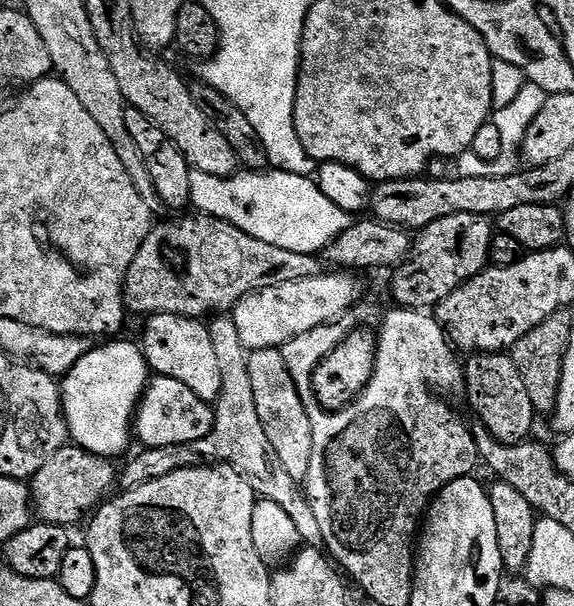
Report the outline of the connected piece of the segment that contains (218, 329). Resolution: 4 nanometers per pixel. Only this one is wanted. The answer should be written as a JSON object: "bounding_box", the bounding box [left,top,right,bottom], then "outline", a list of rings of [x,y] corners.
{"bounding_box":[121,313,324,548],"outline":[[[218,313],[209,320],[208,326],[212,350],[216,352],[216,362],[220,368],[220,398],[216,403],[214,424],[208,437],[200,437],[200,441],[192,441],[179,447],[148,447],[139,450],[139,455],[127,465],[126,471],[124,467],[121,472],[121,486],[126,489],[139,487],[148,481],[168,477],[168,473],[185,467],[235,467],[246,478],[248,485],[252,485],[259,500],[276,502],[288,513],[296,525],[301,542],[307,548],[321,548],[324,544],[324,533],[320,533],[320,524],[316,521],[316,513],[312,513],[312,505],[306,499],[305,490],[300,486],[299,480],[286,472],[280,457],[276,457],[276,449],[272,449],[272,441],[268,441],[264,434],[264,425],[260,425],[260,416],[256,414],[256,396],[252,393],[252,384],[248,378],[250,352],[240,341],[240,333],[236,333],[233,318],[229,314]]]}

